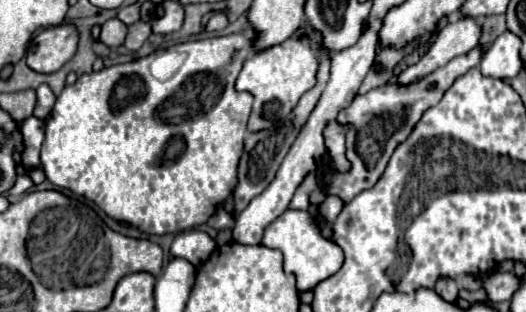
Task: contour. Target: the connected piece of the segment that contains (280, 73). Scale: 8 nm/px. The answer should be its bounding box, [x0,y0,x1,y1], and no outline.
[236,36,318,132]

